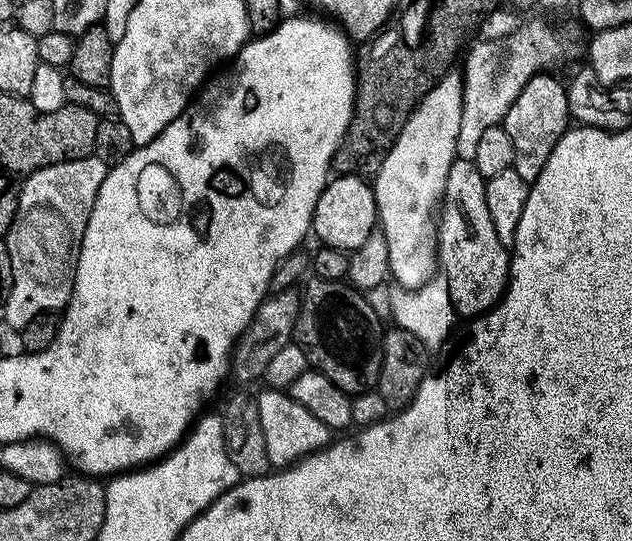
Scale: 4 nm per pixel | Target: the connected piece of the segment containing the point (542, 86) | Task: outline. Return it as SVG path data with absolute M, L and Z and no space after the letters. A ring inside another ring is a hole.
M541 72L532 76L505 116L501 125L512 140L514 153L513 168L522 180L532 183L540 172L544 172L544 164L548 164L548 156L552 156L552 148L566 135L571 125L572 117L569 112L567 87L553 73Z

